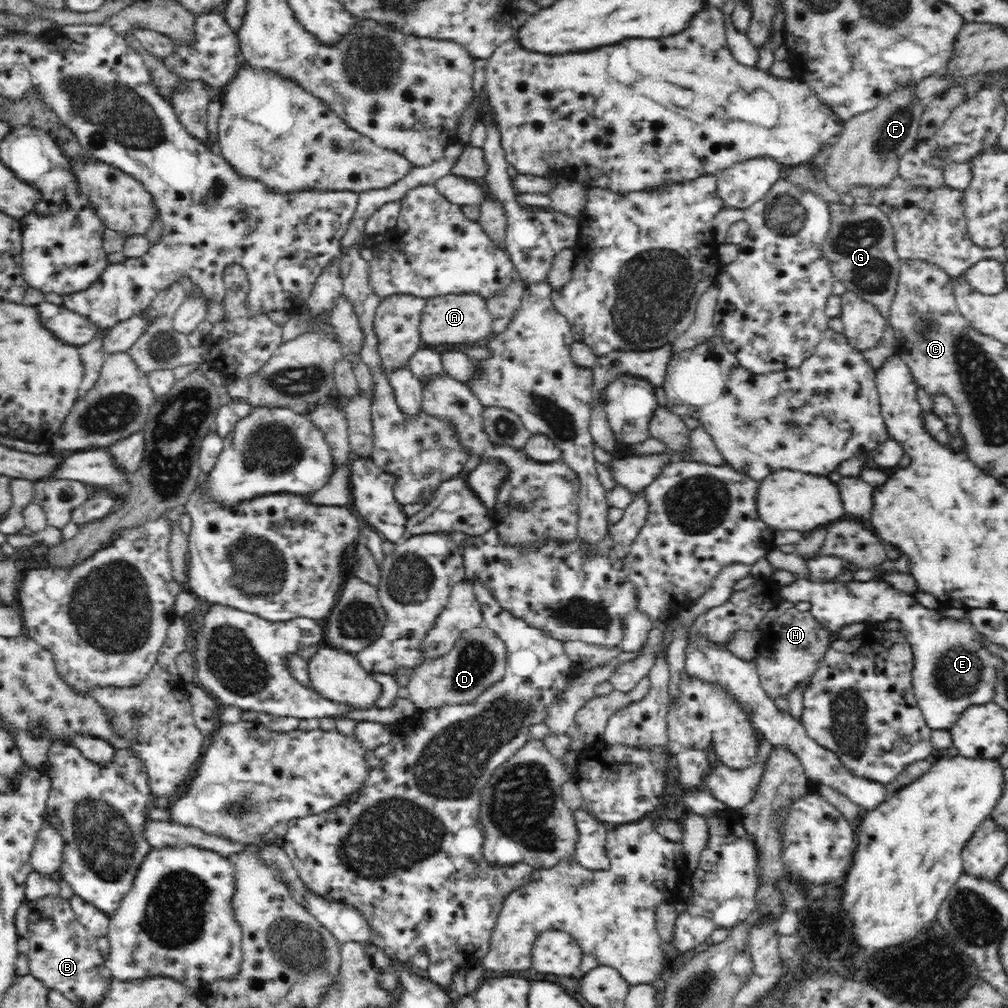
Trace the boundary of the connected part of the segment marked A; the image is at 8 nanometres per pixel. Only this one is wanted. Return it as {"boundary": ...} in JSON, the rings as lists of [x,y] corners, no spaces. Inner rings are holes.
{"boundary":[[[470,294],[447,295],[426,300],[420,315],[419,335],[421,342],[430,342],[430,346],[440,344],[474,344],[479,340],[489,340],[493,336],[493,318],[482,297]]]}

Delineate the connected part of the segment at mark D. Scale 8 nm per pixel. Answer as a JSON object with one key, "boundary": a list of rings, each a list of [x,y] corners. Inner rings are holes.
{"boundary":[[[490,628],[466,630],[454,648],[437,659],[425,660],[414,668],[406,692],[417,711],[456,704],[472,704],[482,692],[505,676],[507,646]]]}

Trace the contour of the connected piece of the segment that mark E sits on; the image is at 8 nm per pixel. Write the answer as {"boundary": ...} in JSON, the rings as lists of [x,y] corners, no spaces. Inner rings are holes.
{"boundary":[[[806,577],[779,587],[779,600],[792,603],[810,602],[812,616],[832,632],[855,622],[884,622],[892,617],[900,621],[900,632],[906,636],[913,650],[911,683],[917,705],[931,729],[948,729],[959,714],[971,704],[993,701],[995,672],[1004,660],[988,652],[972,624],[967,620],[944,618],[920,606],[911,594],[894,587],[890,579],[871,579],[866,582],[828,581],[812,582]]]}

